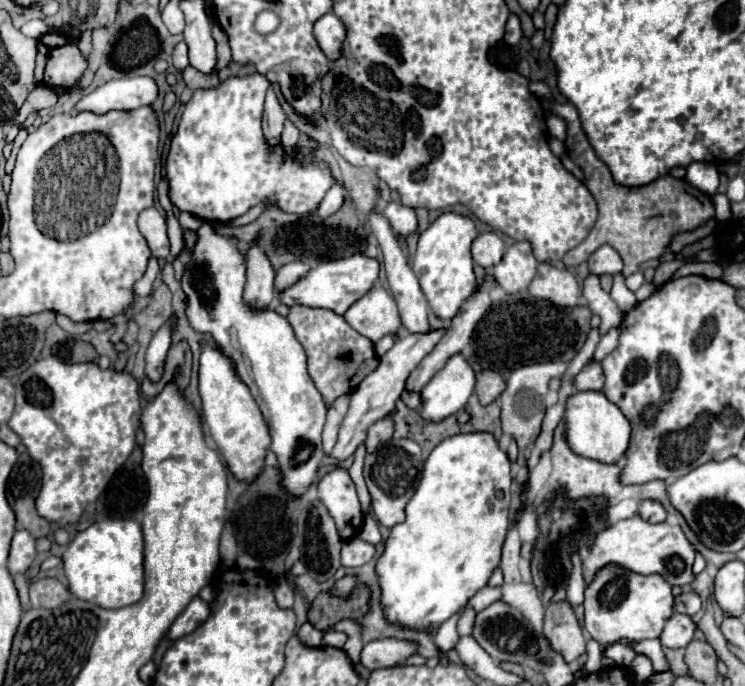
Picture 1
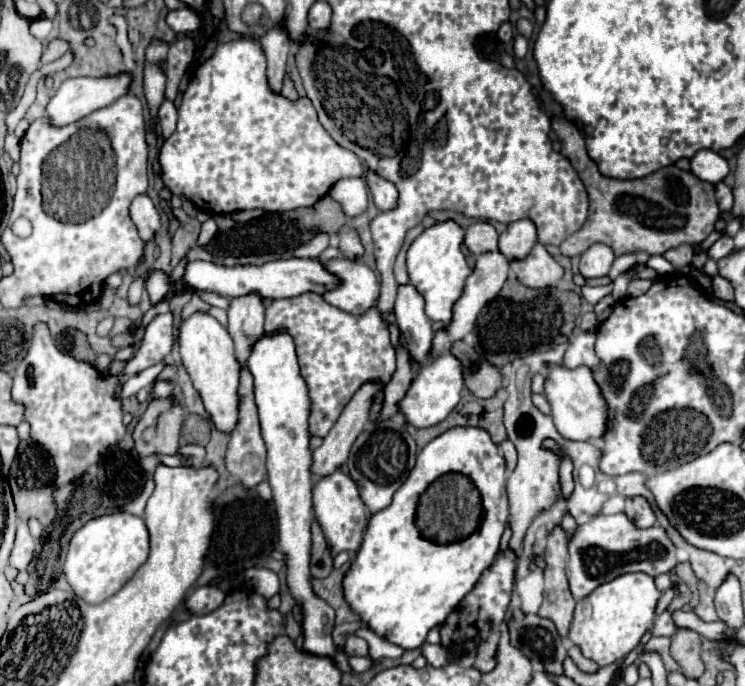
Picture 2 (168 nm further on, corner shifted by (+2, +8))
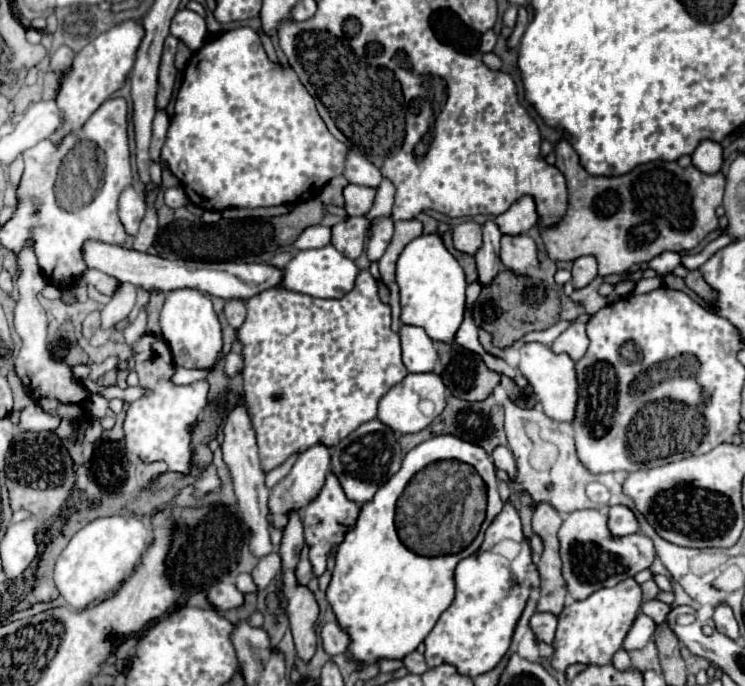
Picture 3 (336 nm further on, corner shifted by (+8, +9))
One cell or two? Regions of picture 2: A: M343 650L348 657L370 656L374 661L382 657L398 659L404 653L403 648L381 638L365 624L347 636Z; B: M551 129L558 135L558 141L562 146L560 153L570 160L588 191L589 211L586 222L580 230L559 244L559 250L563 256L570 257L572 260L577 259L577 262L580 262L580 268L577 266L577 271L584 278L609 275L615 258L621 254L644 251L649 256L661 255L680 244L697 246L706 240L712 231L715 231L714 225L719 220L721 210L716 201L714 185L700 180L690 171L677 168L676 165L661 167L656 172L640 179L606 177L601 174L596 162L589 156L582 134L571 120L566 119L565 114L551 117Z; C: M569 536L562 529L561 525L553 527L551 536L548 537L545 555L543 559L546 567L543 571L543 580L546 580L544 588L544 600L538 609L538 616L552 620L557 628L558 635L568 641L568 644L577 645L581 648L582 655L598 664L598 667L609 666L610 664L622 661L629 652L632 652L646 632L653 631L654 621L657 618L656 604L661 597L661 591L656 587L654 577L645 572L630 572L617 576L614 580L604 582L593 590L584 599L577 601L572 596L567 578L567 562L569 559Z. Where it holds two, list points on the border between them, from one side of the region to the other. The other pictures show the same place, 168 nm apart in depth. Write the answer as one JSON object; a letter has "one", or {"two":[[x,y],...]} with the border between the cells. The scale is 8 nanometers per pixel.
{"A":{"two":[[353,635],[358,635],[367,643],[369,655]]},"B":{"two":[[616,256],[605,243],[596,242],[576,258]]},"C":{"two":[[577,601],[571,620],[566,639]]}}

